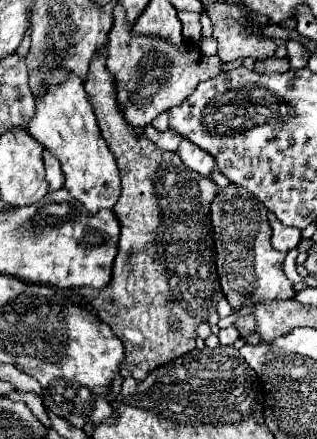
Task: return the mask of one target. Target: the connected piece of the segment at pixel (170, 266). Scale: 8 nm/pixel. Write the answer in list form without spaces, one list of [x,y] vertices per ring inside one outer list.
[[[98,51],[98,55],[92,59],[84,89],[88,99],[92,101],[102,137],[106,139],[108,149],[114,153],[122,175],[122,193],[114,207],[114,213],[122,225],[122,233],[118,255],[112,267],[112,281],[108,283],[108,287],[86,287],[86,293],[80,295],[96,309],[96,315],[112,327],[114,335],[122,339],[126,347],[122,369],[128,369],[132,377],[140,383],[152,369],[168,363],[170,359],[190,353],[196,347],[196,325],[206,321],[208,315],[216,311],[218,301],[224,297],[222,289],[218,287],[218,275],[214,267],[214,229],[208,225],[210,203],[214,199],[216,185],[196,171],[190,171],[176,153],[156,147],[156,143],[146,139],[144,129],[134,129],[126,125],[122,113],[118,111],[114,77],[106,71],[106,51]]]

